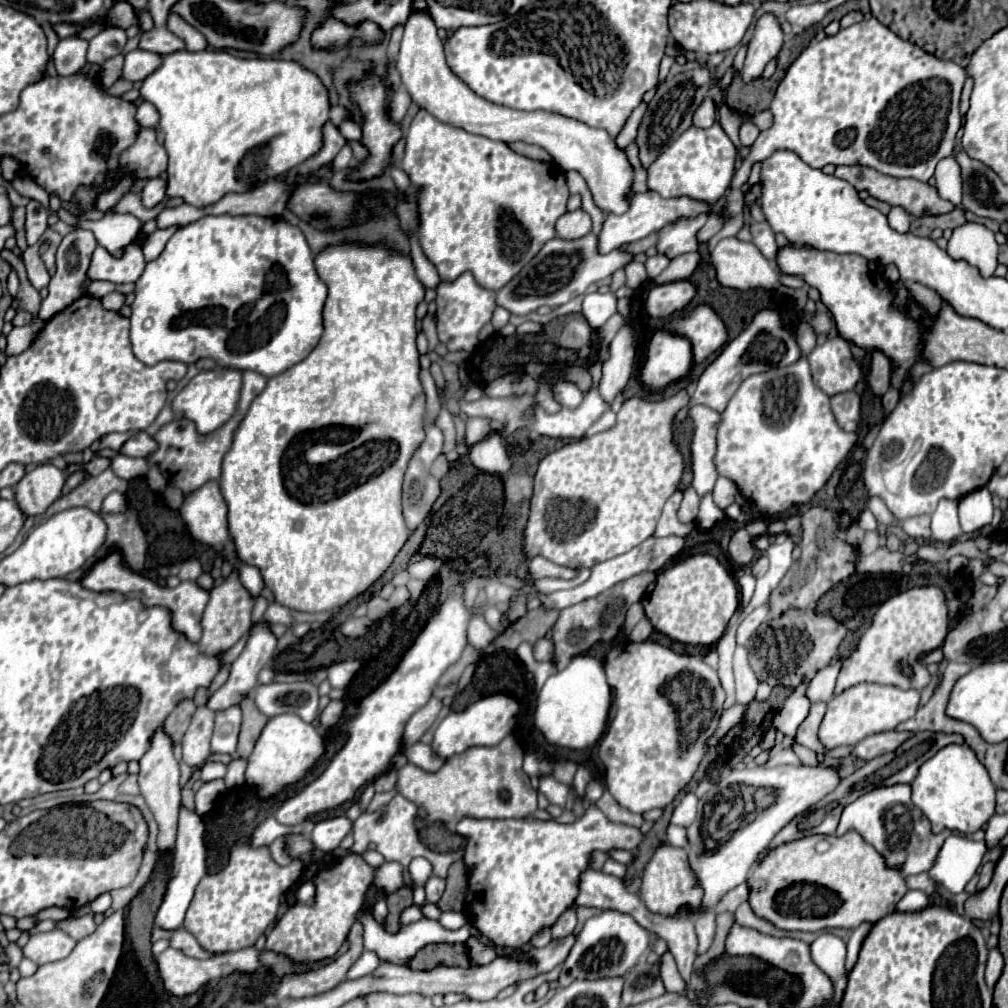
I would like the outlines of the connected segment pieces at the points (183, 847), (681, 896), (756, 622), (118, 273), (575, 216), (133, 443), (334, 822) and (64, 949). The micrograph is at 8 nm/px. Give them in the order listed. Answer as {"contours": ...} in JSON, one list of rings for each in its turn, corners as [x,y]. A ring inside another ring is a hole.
{"contours":[[[[181,808],[179,812],[179,830],[177,830],[177,844],[173,850],[173,868],[171,868],[171,878],[167,884],[167,892],[163,896],[163,902],[155,914],[155,926],[161,930],[177,930],[183,926],[185,912],[189,908],[189,902],[193,900],[195,888],[199,880],[207,874],[205,868],[205,844],[203,844],[203,834],[205,826],[201,822],[201,816],[195,812],[189,812]]],[[[663,842],[653,850],[653,856],[649,858],[647,866],[641,872],[639,896],[651,912],[665,916],[673,916],[675,908],[683,904],[699,904],[703,892],[695,892],[695,888],[691,888],[691,868],[687,868],[687,854],[683,848],[675,848]]],[[[763,604],[759,608],[755,608],[739,626],[737,630],[737,644],[745,644],[753,634],[755,630],[769,618],[769,604]]],[[[131,242],[129,246],[125,246],[121,256],[113,256],[103,246],[97,246],[89,268],[89,278],[107,280],[113,284],[135,282],[139,278],[139,272],[143,272],[143,264],[145,256],[139,242]]],[[[575,210],[563,214],[555,224],[557,236],[563,240],[577,240],[591,232],[591,216],[585,210]]],[[[139,432],[133,438],[129,438],[125,442],[125,446],[121,448],[121,454],[125,456],[139,456],[139,458],[149,458],[155,450],[159,448],[159,444],[155,442],[153,436],[149,436],[147,432]]],[[[339,816],[339,818],[331,818],[331,820],[319,822],[313,828],[311,838],[315,840],[317,850],[321,850],[321,852],[333,852],[339,846],[339,842],[347,836],[349,830],[351,830],[349,818]]],[[[59,930],[39,932],[39,934],[33,934],[25,944],[23,956],[41,966],[41,964],[67,958],[75,948],[75,944],[77,942],[71,940],[71,936],[67,936],[65,932],[59,932]]]]}

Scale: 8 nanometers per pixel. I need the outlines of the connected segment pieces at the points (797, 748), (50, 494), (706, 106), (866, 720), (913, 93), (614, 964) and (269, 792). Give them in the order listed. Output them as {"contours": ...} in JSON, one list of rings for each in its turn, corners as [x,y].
{"contours":[[[[794,742],[792,748],[804,764],[809,766],[819,765],[816,754],[812,751],[809,751],[808,748],[798,744],[797,742]]],[[[39,464],[13,486],[17,504],[25,516],[43,514],[59,496],[65,484],[65,472],[53,464]]],[[[707,96],[699,104],[699,108],[695,110],[695,114],[693,114],[693,126],[697,126],[697,128],[709,128],[713,122],[715,122],[715,104]]],[[[883,684],[851,686],[827,702],[827,712],[819,726],[819,740],[825,748],[857,744],[869,734],[895,730],[899,722],[909,720],[917,712],[917,706],[919,706],[917,690],[901,690],[897,686],[883,686]]],[[[877,18],[857,22],[841,30],[839,34],[823,38],[819,42],[813,40],[799,54],[799,58],[787,68],[785,78],[777,86],[777,92],[769,106],[773,114],[773,126],[759,134],[747,158],[743,160],[741,168],[733,176],[731,192],[735,192],[737,196],[725,196],[723,210],[711,214],[707,224],[699,230],[699,242],[707,242],[713,234],[717,234],[723,228],[727,220],[743,212],[741,186],[749,180],[753,164],[765,160],[775,150],[791,150],[805,164],[819,170],[827,164],[833,166],[859,164],[875,168],[895,178],[907,176],[921,182],[929,182],[937,162],[947,156],[953,156],[955,134],[961,128],[959,96],[965,80],[967,72],[963,66],[941,60],[933,54],[927,54],[919,46],[901,40]]],[[[607,910],[601,912],[585,922],[581,932],[577,934],[577,940],[569,952],[569,956],[563,962],[557,986],[569,986],[573,980],[579,978],[609,978],[609,976],[623,976],[627,974],[649,950],[649,932],[639,926],[633,916],[627,916],[623,912]]],[[[279,714],[269,718],[265,724],[251,756],[247,758],[247,784],[257,788],[261,798],[269,798],[283,790],[287,784],[293,784],[305,776],[305,772],[319,760],[325,752],[325,738],[309,722],[299,720],[299,716]]]]}

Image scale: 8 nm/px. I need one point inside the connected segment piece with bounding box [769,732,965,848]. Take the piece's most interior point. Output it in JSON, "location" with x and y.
{"location":[898,767]}

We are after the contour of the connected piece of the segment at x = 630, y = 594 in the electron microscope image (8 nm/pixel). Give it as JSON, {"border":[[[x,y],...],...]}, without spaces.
{"border":[[[641,572],[641,574],[637,574],[625,582],[615,584],[611,590],[607,590],[595,598],[583,600],[579,604],[573,604],[573,606],[561,610],[559,620],[555,622],[555,628],[551,634],[551,638],[555,642],[555,666],[561,670],[569,664],[571,656],[581,654],[583,650],[591,648],[599,640],[615,638],[621,624],[625,622],[625,614],[627,614],[629,606],[643,596],[645,588],[655,580],[655,576],[657,576],[655,572]]]}

